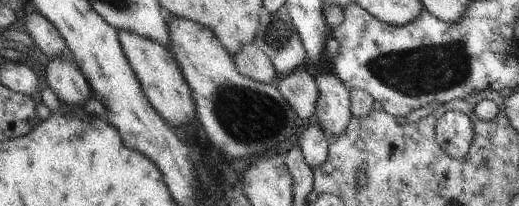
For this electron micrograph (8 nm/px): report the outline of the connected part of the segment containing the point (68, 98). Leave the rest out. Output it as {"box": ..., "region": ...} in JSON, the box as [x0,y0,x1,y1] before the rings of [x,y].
{"box":[44,56,92,106],"region":[[[67,56],[49,58],[44,66],[47,82],[52,90],[66,104],[85,106],[86,100],[92,96],[89,82],[73,59]]]}

